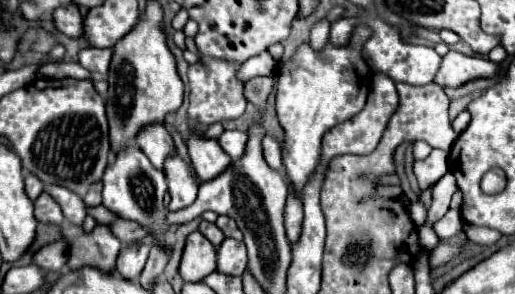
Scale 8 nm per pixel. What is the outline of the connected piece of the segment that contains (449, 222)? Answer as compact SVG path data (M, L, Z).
M450 209L442 219L433 225L433 229L439 237L445 239L445 237L451 237L451 235L462 231L463 223L460 211Z

